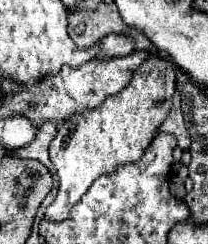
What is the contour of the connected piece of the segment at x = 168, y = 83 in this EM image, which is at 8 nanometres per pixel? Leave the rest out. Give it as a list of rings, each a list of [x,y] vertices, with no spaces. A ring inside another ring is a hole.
[[[151,53],[133,73],[129,85],[121,93],[107,97],[99,107],[71,115],[59,125],[57,135],[49,145],[49,157],[59,175],[59,195],[47,207],[47,219],[67,219],[71,207],[83,197],[83,193],[99,175],[111,173],[119,165],[141,159],[143,151],[155,137],[157,127],[171,109],[171,97],[177,81],[175,75],[177,67],[169,59]]]

